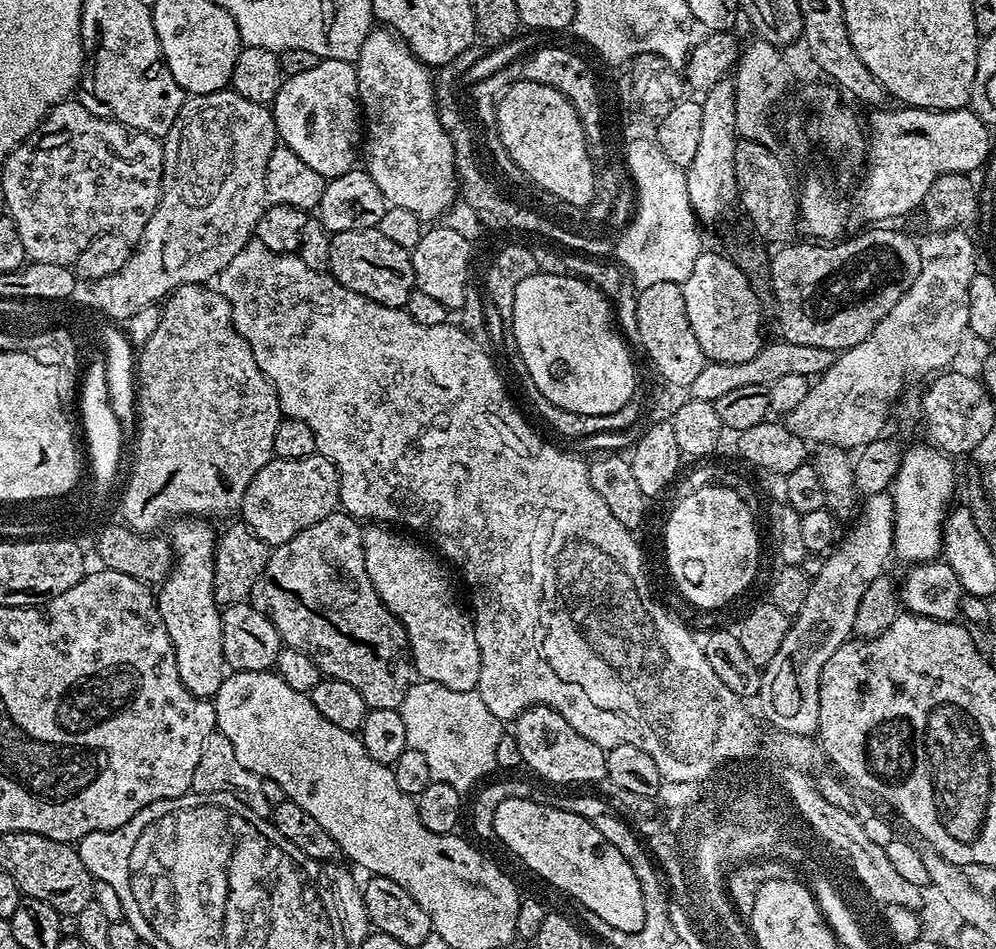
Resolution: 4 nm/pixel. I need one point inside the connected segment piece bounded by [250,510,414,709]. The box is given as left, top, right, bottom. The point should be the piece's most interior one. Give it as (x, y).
(315, 590)

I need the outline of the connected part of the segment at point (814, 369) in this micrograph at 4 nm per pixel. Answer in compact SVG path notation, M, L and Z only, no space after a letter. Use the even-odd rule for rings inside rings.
M785 340L777 341L761 345L758 354L752 359L747 359L746 362L718 363L709 361L705 363L701 373L694 378L694 382L688 389L691 399L716 403L718 398L727 395L728 391L738 390L743 386L769 386L787 374L802 374L814 378L828 369L836 357L835 353L828 348L802 346L801 343L790 343Z

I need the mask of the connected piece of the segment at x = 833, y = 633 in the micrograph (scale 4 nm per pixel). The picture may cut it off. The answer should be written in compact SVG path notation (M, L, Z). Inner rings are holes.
M887 491L870 495L863 499L857 514L851 521L852 525L844 538L835 545L832 553L825 557L822 571L811 581L810 593L806 596L805 605L798 616L793 617L788 627L786 638L782 640L778 653L763 667L760 678L759 694L756 702L760 704L763 716L777 731L815 735L820 725L820 682L822 668L830 660L830 655L839 646L847 643L853 635L854 617L858 612L858 605L862 602L862 595L877 577L883 575L884 566L893 555L893 500Z

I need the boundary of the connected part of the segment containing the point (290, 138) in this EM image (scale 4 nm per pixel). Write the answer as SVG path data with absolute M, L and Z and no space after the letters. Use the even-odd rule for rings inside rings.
M317 59L309 68L293 76L291 73L282 82L270 109L283 147L294 150L310 170L331 178L346 174L357 163L362 112L356 95L356 70L349 61Z

